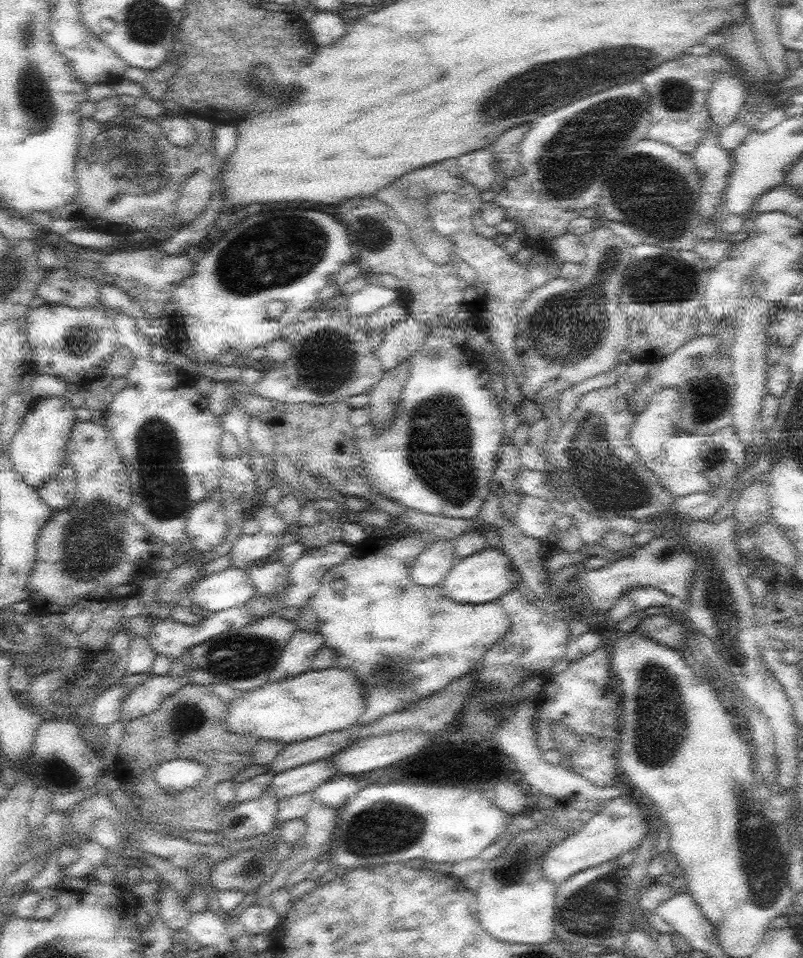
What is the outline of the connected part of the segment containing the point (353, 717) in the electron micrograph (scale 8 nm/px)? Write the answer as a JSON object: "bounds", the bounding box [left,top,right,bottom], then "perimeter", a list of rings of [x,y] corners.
{"bounds":[225,668,363,744],"perimeter":[[[343,668],[307,670],[299,676],[291,676],[277,682],[267,682],[259,688],[241,692],[241,696],[227,700],[225,724],[237,736],[251,736],[259,740],[275,740],[293,744],[321,734],[339,732],[355,726],[363,714],[363,686],[353,672]]]}

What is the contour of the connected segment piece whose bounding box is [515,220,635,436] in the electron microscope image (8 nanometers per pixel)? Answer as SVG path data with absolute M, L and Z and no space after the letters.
M597 220L585 244L587 262L583 264L583 274L579 276L579 280L575 282L575 280L565 280L557 276L555 280L545 282L541 288L535 288L535 292L527 296L527 300L523 302L523 308L519 310L519 330L517 330L515 346L519 352L519 364L525 376L519 388L527 402L535 402L543 410L543 418L549 420L549 424L553 426L553 436L557 436L563 426L563 420L559 418L559 410L557 410L561 400L559 394L565 388L573 388L587 378L613 374L613 370L621 364L619 354L627 352L629 322L625 320L625 314L619 308L619 290L623 286L633 252L635 248L627 240L615 234L603 220Z

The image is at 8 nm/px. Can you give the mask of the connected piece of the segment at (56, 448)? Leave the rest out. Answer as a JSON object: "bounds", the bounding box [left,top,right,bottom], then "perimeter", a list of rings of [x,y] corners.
{"bounds":[9,398,75,488],"perimeter":[[[41,398],[29,404],[27,414],[23,416],[21,428],[15,432],[9,448],[9,460],[13,472],[31,488],[41,488],[47,480],[63,470],[67,458],[67,442],[71,438],[71,426],[75,424],[75,406],[63,398]]]}

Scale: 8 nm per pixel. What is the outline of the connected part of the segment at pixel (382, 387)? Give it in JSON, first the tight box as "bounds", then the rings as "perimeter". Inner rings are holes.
{"bounds":[369,360,411,430],"perimeter":[[[405,360],[393,370],[385,372],[383,380],[379,380],[377,386],[369,392],[371,396],[369,412],[371,412],[371,422],[375,424],[373,430],[377,430],[377,426],[383,428],[391,424],[391,416],[395,412],[395,406],[399,404],[399,398],[409,380],[409,374],[411,374],[411,364],[409,360]]]}

